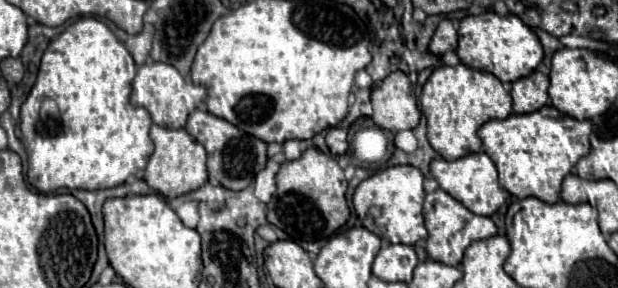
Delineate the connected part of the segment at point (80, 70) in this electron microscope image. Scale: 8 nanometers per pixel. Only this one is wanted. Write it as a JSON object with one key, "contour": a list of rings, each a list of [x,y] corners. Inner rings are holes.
{"contour":[[[80,17],[50,41],[38,69],[36,85],[20,109],[22,143],[28,151],[28,183],[42,191],[54,193],[58,189],[110,189],[122,185],[128,177],[142,171],[154,149],[148,131],[152,127],[150,113],[142,107],[130,105],[130,85],[134,81],[136,65],[128,49],[114,37],[114,33],[94,17]],[[50,97],[60,109],[60,127],[52,133],[40,119],[40,105]]]}

